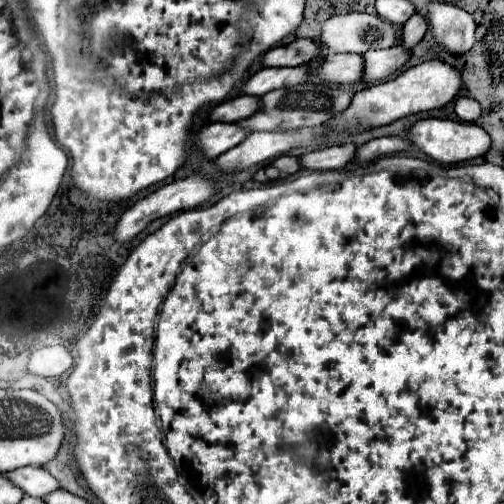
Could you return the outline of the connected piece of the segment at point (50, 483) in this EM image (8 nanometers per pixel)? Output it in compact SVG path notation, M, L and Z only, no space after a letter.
M21 467L13 473L5 473L5 477L31 497L45 497L59 487L59 483L43 467Z

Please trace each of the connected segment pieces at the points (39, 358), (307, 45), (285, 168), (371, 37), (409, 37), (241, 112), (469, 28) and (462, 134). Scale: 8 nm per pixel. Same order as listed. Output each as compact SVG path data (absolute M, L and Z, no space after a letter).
M55 345L55 347L43 347L33 351L27 369L29 373L39 377L59 377L65 371L69 371L71 365L73 365L71 353L65 347Z
M297 39L287 47L273 47L263 55L263 67L299 67L319 53L319 45L311 39Z
M289 155L277 157L277 159L273 161L273 167L279 171L279 177L281 177L281 179L283 179L283 177L289 177L289 175L293 175L293 173L297 173L297 171L301 169L297 157L289 157Z
M367 13L333 15L321 23L317 39L333 53L359 53L369 49L387 49L397 43L397 31L381 17Z
M413 15L405 25L403 25L403 35L401 35L401 45L405 49L413 49L425 35L427 31L427 21L421 15Z
M239 95L229 101L215 105L209 113L209 121L223 121L223 123L237 123L245 117L251 117L259 107L259 97Z
M431 1L427 5L427 21L437 43L453 55L467 53L475 43L473 17L453 3Z
M419 119L415 125L409 127L405 139L441 165L453 165L475 157L483 157L491 147L491 137L487 135L485 129L481 129L475 123L461 123L449 119Z

